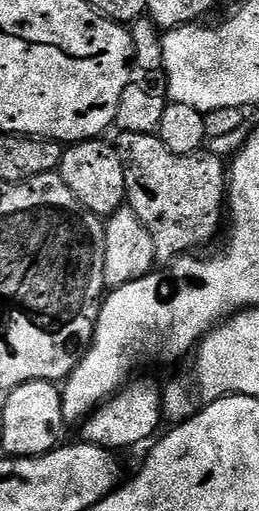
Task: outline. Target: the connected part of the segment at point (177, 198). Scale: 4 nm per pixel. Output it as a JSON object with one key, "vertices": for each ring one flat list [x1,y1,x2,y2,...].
{"vertices":[[122,131,117,137,115,146,123,161,128,210,134,211,147,233,151,233,158,260,180,259,182,255,204,248,201,246,211,242,220,227,222,230,223,212,227,207,227,167,222,156,210,155,204,150,197,151,194,155,176,155,167,149,167,145,163,145,156,134]]}

